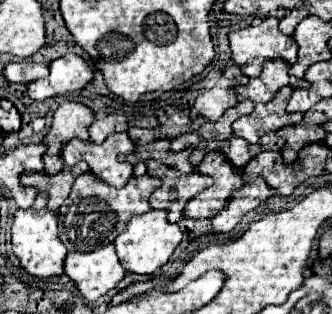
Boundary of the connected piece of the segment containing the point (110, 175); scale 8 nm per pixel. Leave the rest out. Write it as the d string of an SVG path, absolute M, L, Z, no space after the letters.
M117 132L109 134L103 144L93 144L93 142L83 142L83 140L71 140L63 148L63 160L65 164L73 166L79 160L85 160L91 168L91 172L107 182L109 186L121 188L129 176L133 176L133 166L129 162L119 162L119 154L129 154L133 152L135 146L129 140L127 132Z

